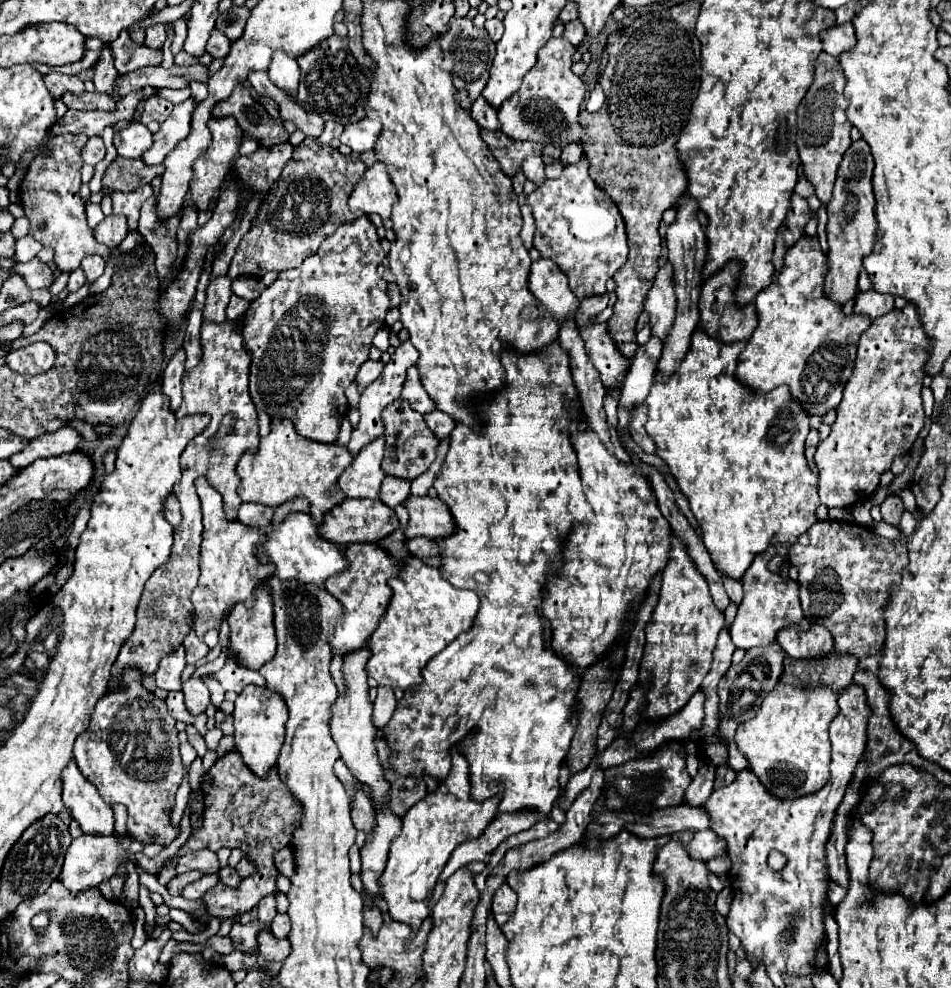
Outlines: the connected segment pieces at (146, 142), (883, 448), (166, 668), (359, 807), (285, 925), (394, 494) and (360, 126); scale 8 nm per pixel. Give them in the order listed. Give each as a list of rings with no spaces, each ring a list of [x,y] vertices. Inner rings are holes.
[[[132,123],[114,135],[114,147],[120,157],[140,159],[142,153],[146,153],[146,149],[150,149],[152,137],[154,137],[154,133],[146,125]]]
[[[908,303],[904,309],[894,309],[892,313],[874,319],[870,329],[862,333],[854,373],[836,407],[838,417],[832,423],[828,439],[818,445],[814,455],[820,471],[820,501],[826,507],[852,507],[858,501],[866,501],[866,497],[876,491],[880,475],[890,469],[892,459],[896,455],[906,455],[912,449],[924,427],[920,393],[932,341],[934,339],[922,329],[918,309]],[[914,345],[924,347],[924,351],[916,355]]]
[[[178,647],[176,651],[172,651],[170,655],[162,657],[160,661],[160,667],[158,671],[154,673],[156,677],[156,685],[160,689],[166,689],[166,691],[180,691],[182,685],[180,685],[180,675],[186,667],[186,653],[182,647]]]
[[[362,791],[356,793],[350,815],[352,815],[352,823],[358,831],[364,831],[366,835],[372,833],[372,829],[376,825],[376,815],[374,815],[374,807],[372,807],[370,799],[366,799],[366,795]]]
[[[278,913],[274,917],[274,921],[270,923],[270,929],[272,929],[272,933],[278,939],[284,939],[288,935],[288,931],[290,931],[290,917],[288,917],[288,913]]]
[[[386,477],[382,481],[382,491],[380,491],[380,499],[388,505],[388,507],[396,507],[402,501],[406,501],[410,497],[410,481],[398,481],[398,477]]]
[[[368,117],[362,121],[350,123],[350,125],[344,126],[344,131],[340,135],[340,143],[348,145],[356,153],[370,151],[370,149],[374,149],[376,141],[378,141],[378,133],[382,131],[380,127],[382,125],[378,121],[368,119]]]

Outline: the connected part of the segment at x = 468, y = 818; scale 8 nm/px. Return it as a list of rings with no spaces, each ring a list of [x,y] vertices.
[[[454,745],[450,757],[452,769],[446,779],[438,785],[436,791],[428,793],[404,815],[400,835],[390,845],[388,865],[380,877],[382,897],[386,897],[392,919],[412,925],[414,931],[418,931],[422,919],[430,913],[428,899],[434,891],[438,875],[450,859],[450,853],[464,839],[478,837],[498,813],[498,795],[486,801],[476,801],[470,797],[470,765],[464,753],[460,753],[458,745]]]

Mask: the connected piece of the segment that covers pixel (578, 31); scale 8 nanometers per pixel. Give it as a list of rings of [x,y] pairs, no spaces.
[[[570,21],[564,25],[564,39],[578,47],[584,41],[584,25],[580,21]]]

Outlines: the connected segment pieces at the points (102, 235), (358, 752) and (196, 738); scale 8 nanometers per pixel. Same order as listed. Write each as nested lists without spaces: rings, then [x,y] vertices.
[[[110,215],[110,217],[104,217],[98,227],[94,229],[94,235],[100,243],[108,245],[108,247],[118,247],[124,237],[128,235],[128,223],[126,223],[126,217],[122,215]]]
[[[354,649],[354,653],[346,653],[342,663],[342,675],[346,683],[346,691],[336,699],[332,705],[332,737],[340,749],[342,761],[350,767],[352,775],[360,781],[370,785],[372,795],[376,801],[382,801],[386,797],[388,781],[382,775],[382,767],[378,763],[376,747],[374,747],[374,725],[372,725],[372,701],[368,699],[368,683],[366,683],[366,661],[370,657],[370,649]]]
[[[193,725],[186,726],[188,742],[196,749],[197,757],[203,758],[207,752],[204,736],[202,736]]]

